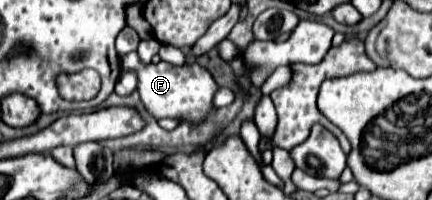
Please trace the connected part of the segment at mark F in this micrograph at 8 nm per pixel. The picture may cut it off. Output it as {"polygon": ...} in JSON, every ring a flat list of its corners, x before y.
{"polygon":[[128,53,122,57,122,69,134,69,138,73,138,93,146,107,146,111,154,119,178,119,182,123,190,123,198,127,204,123,204,119,216,111,214,107,214,95,220,89,214,81,212,73,202,67,200,63,186,63,186,65,170,65,166,61,160,61,158,65,142,65,136,53]]}

